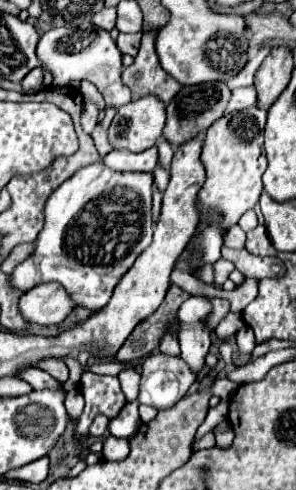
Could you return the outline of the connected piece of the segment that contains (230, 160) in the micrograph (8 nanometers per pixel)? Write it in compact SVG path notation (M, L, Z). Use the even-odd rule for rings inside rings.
M249 107L231 115L221 117L207 129L207 137L201 151L201 163L205 165L207 179L197 195L199 221L209 221L209 225L219 225L223 233L237 225L239 217L259 203L263 193L263 173L267 169L267 159L263 151L263 129L267 111L259 107Z

